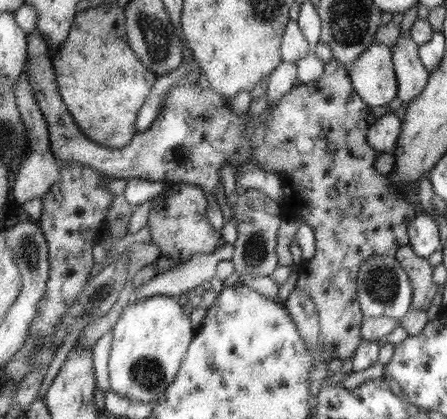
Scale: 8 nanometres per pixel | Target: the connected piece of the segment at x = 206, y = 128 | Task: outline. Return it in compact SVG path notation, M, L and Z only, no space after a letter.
M38 32L27 33L26 38L26 74L47 124L50 146L56 159L91 167L113 178L143 178L152 182L191 184L211 193L215 193L217 185L221 183L220 171L226 164L233 166L235 173L247 163L263 171L275 172L283 183L284 203L280 205L283 219L301 218L314 231L314 255L305 258L300 266L296 287L312 297L319 316L320 337L326 356L341 361L353 358L355 350L363 341L361 321L364 317L357 303L358 297L355 297L358 295L358 273L362 264L373 256L394 257L399 248L409 243L408 225L415 220L415 209L407 201L399 199L393 189L389 189L390 178L379 175L375 169L377 150L366 140L369 107L354 89L347 66L332 57L326 62L324 74L319 79L293 87L276 105L269 106L265 113L253 118L247 126L245 115L239 118L231 112L229 98L217 95L206 82L188 83L182 78L164 97L162 110L147 131L137 132L130 144L123 148L110 149L91 141L74 121L74 116L57 90L53 58L44 38Z

